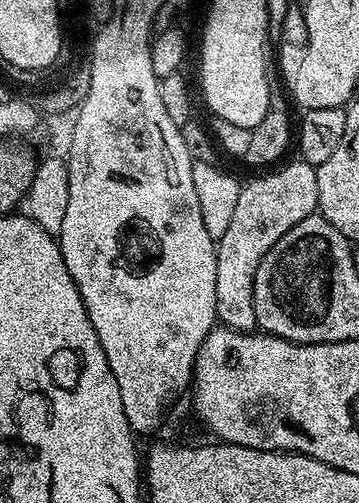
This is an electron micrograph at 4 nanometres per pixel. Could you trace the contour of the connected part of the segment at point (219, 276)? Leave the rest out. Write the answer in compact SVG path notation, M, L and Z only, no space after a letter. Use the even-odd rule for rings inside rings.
M294 159L290 165L282 164L272 171L265 171L254 181L245 181L235 202L235 215L227 232L216 238L217 266L215 267L215 307L217 320L224 328L252 333L258 328L255 319L255 275L259 263L303 219L318 212L319 183L317 171L305 161Z

